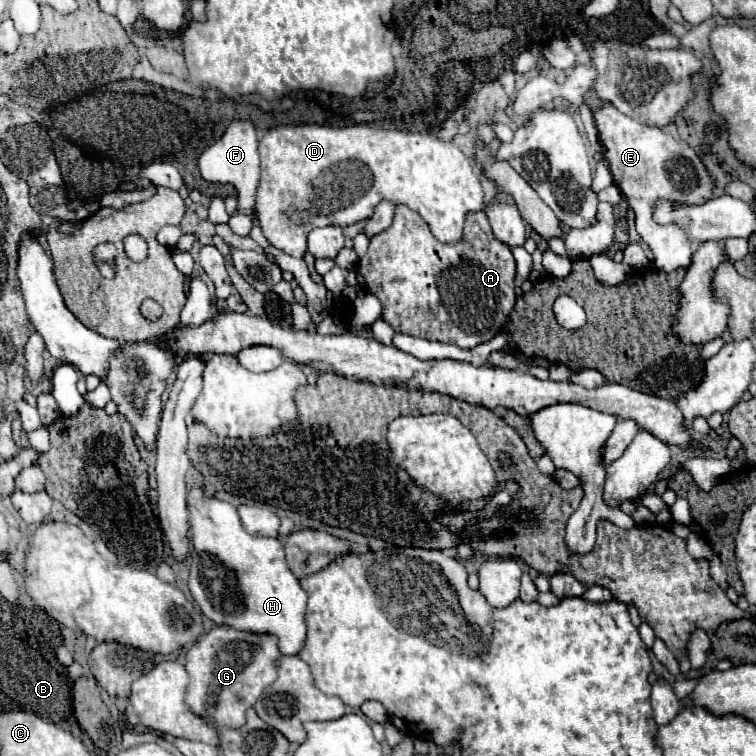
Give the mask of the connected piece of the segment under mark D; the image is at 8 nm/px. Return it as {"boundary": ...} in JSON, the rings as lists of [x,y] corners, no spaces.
{"boundary":[[[279,125],[273,127],[265,133],[265,137],[259,141],[259,155],[261,155],[261,181],[257,187],[257,219],[259,225],[263,229],[265,239],[275,247],[281,249],[283,253],[301,259],[307,251],[307,235],[311,229],[317,227],[327,227],[327,225],[337,225],[337,227],[347,227],[359,221],[365,221],[371,217],[371,213],[375,211],[375,207],[381,201],[391,201],[393,205],[407,205],[409,209],[417,211],[425,223],[431,227],[433,235],[443,241],[443,243],[455,243],[459,241],[461,233],[463,233],[463,225],[467,215],[471,213],[479,213],[485,209],[483,205],[483,189],[481,189],[481,181],[479,175],[473,171],[471,161],[465,157],[463,151],[459,151],[453,143],[443,143],[439,139],[433,139],[431,135],[425,133],[409,133],[409,131],[391,131],[391,129],[379,129],[379,127],[369,127],[369,125],[351,125],[351,127],[327,127],[327,125]]]}

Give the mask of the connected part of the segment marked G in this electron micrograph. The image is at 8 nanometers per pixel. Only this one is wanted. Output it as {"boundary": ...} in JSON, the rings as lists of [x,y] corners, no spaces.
{"boundary":[[[227,625],[213,627],[207,635],[203,635],[185,655],[185,669],[189,673],[189,687],[185,693],[185,703],[203,721],[211,723],[217,731],[227,729],[241,729],[245,725],[245,711],[255,705],[255,701],[261,697],[263,689],[269,687],[275,677],[275,661],[281,657],[277,649],[277,639],[273,635],[255,635],[231,629]]]}

